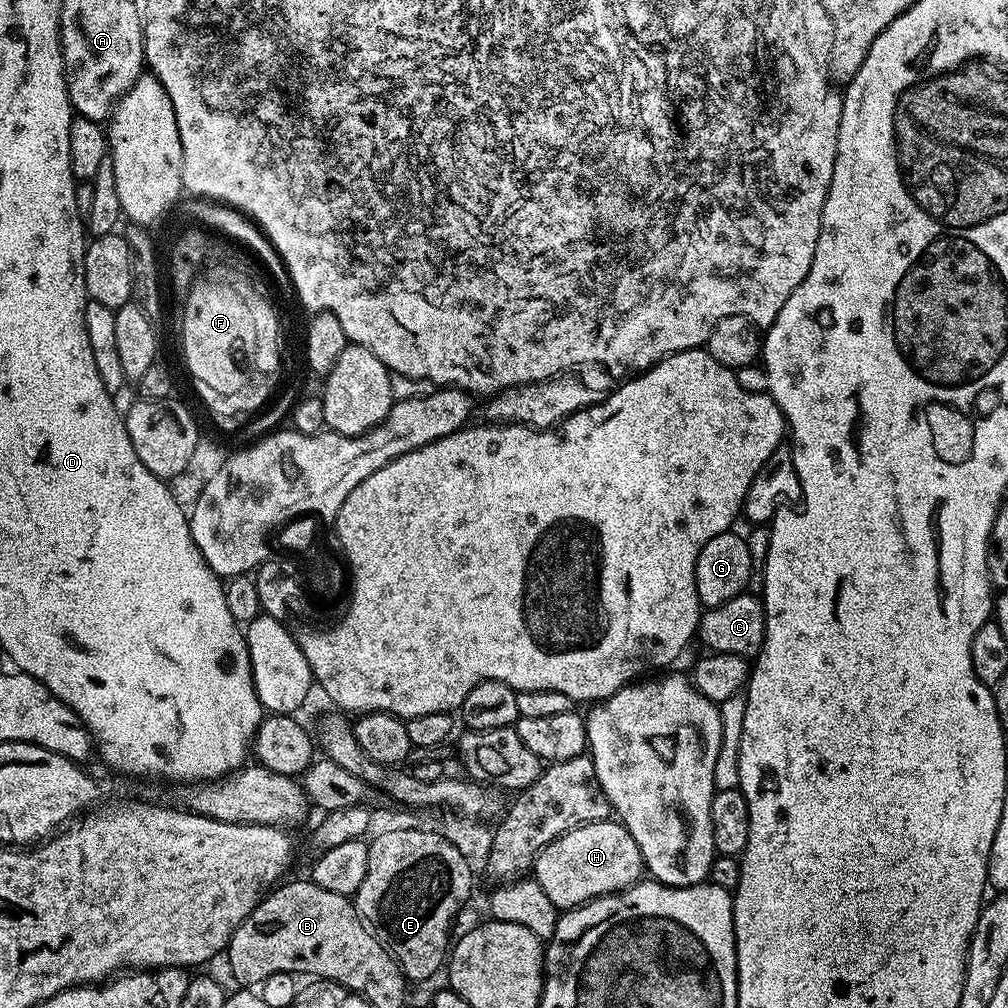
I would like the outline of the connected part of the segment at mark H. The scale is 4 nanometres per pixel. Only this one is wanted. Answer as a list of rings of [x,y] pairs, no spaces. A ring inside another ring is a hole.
[[[615,819],[596,820],[593,824],[579,824],[566,834],[554,838],[536,856],[534,865],[534,879],[546,890],[546,898],[554,902],[557,910],[571,910],[594,900],[598,896],[619,894],[632,887],[641,879],[640,872],[645,871],[644,859],[640,853],[638,842],[629,834],[624,825]]]

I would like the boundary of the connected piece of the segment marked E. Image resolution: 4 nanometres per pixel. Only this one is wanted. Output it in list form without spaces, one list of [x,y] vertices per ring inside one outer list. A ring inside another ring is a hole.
[[[390,830],[389,832],[381,832],[373,835],[373,840],[368,844],[369,866],[366,870],[366,876],[362,880],[362,884],[354,895],[354,903],[357,912],[361,917],[374,929],[375,935],[379,937],[385,948],[396,957],[400,968],[403,970],[405,977],[409,981],[412,980],[428,980],[436,971],[443,969],[446,964],[446,957],[450,952],[450,939],[448,940],[448,932],[453,931],[456,915],[465,904],[469,903],[472,892],[472,868],[468,865],[469,857],[456,849],[445,836],[439,836],[434,833],[424,833],[422,830]]]

